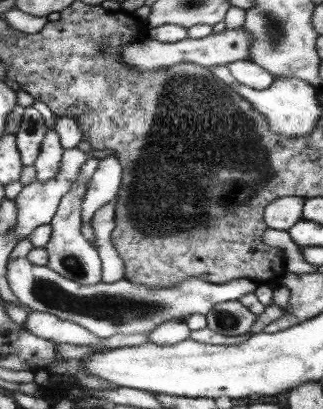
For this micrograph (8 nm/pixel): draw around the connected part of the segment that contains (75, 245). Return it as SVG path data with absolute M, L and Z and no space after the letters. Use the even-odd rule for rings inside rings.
M91 156L82 164L82 169L78 171L78 175L74 180L75 184L72 184L71 190L68 190L68 193L60 199L56 215L51 223L51 238L45 247L48 251L48 267L64 278L72 279L74 282L82 284L82 286L98 284L102 280L102 263L98 250L86 238L83 238L82 230L80 230L82 225L82 202L86 195L87 185L96 169L98 169L99 162L100 159Z

